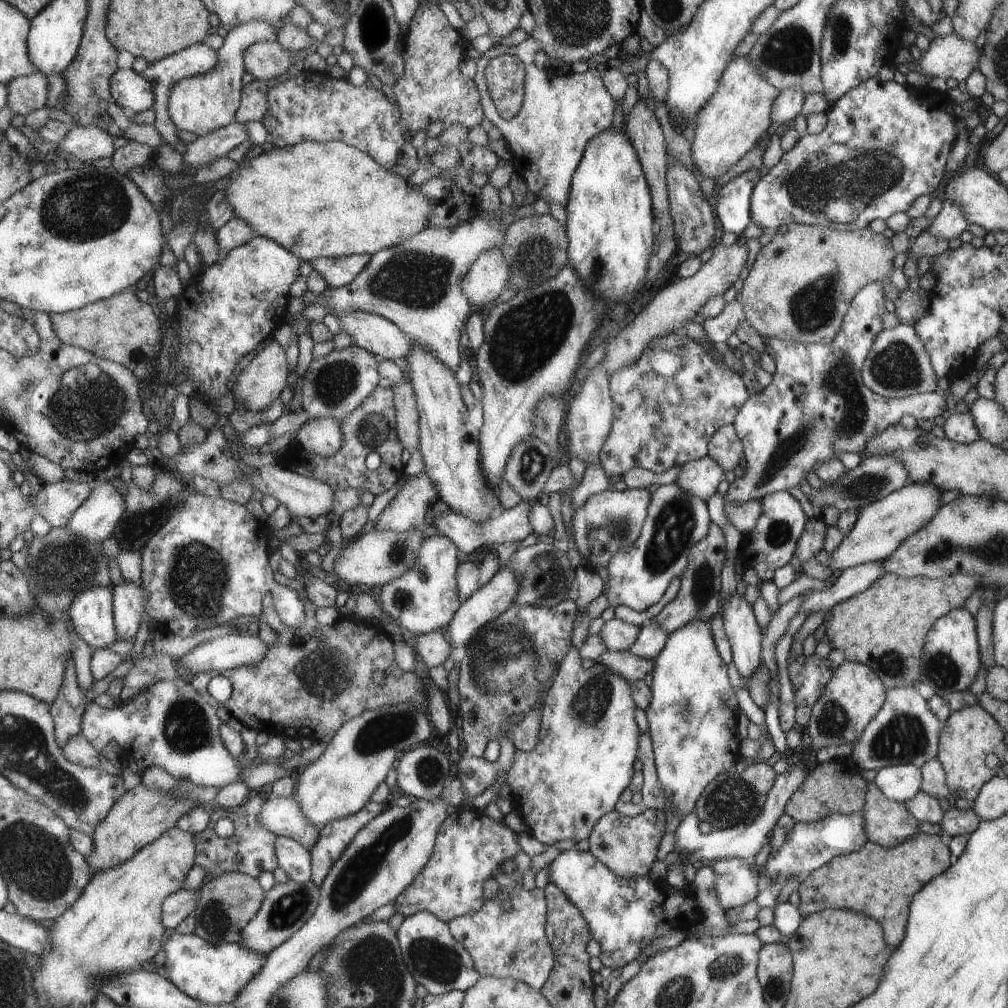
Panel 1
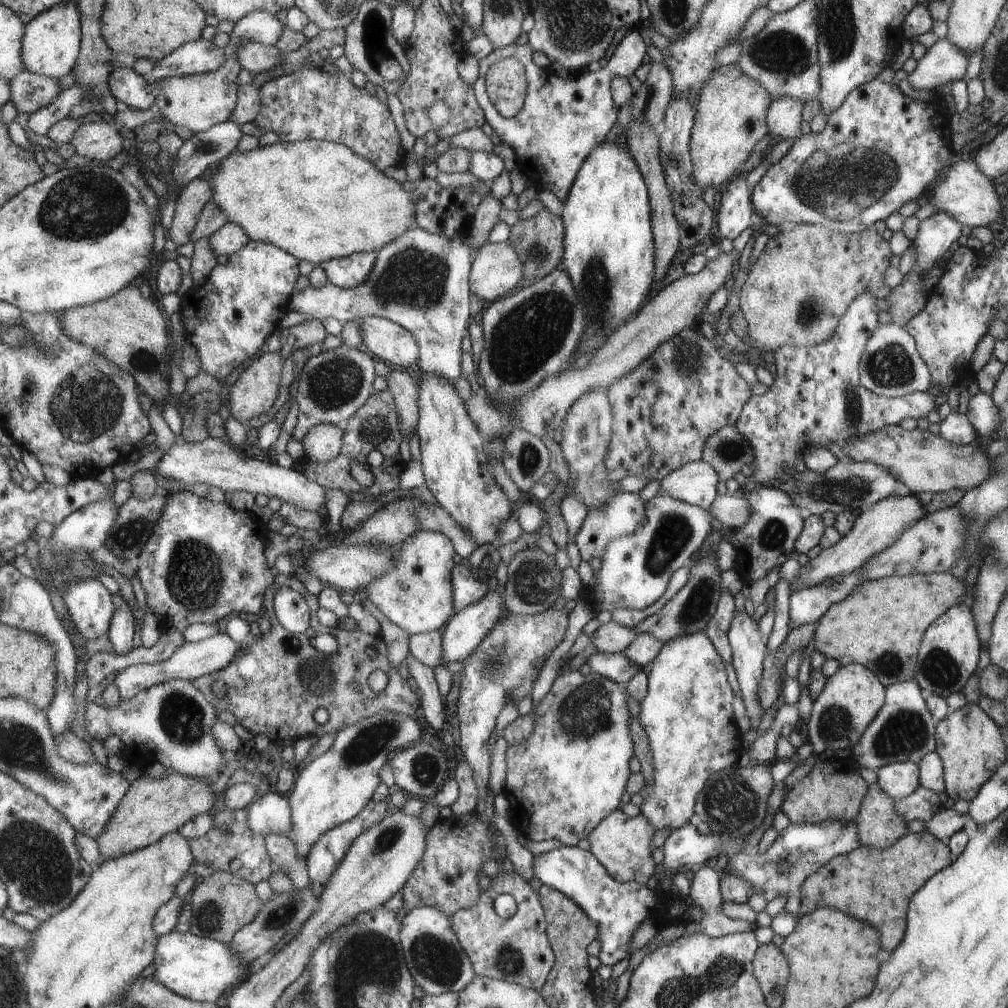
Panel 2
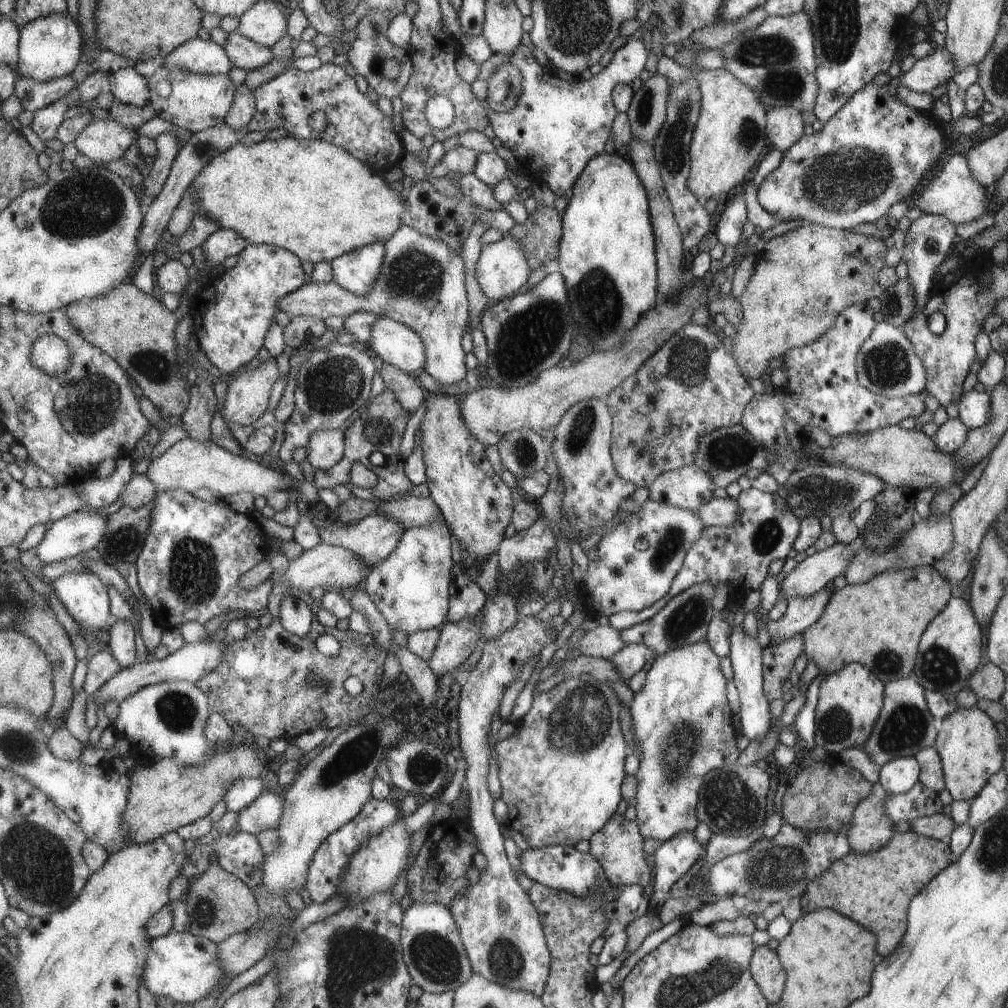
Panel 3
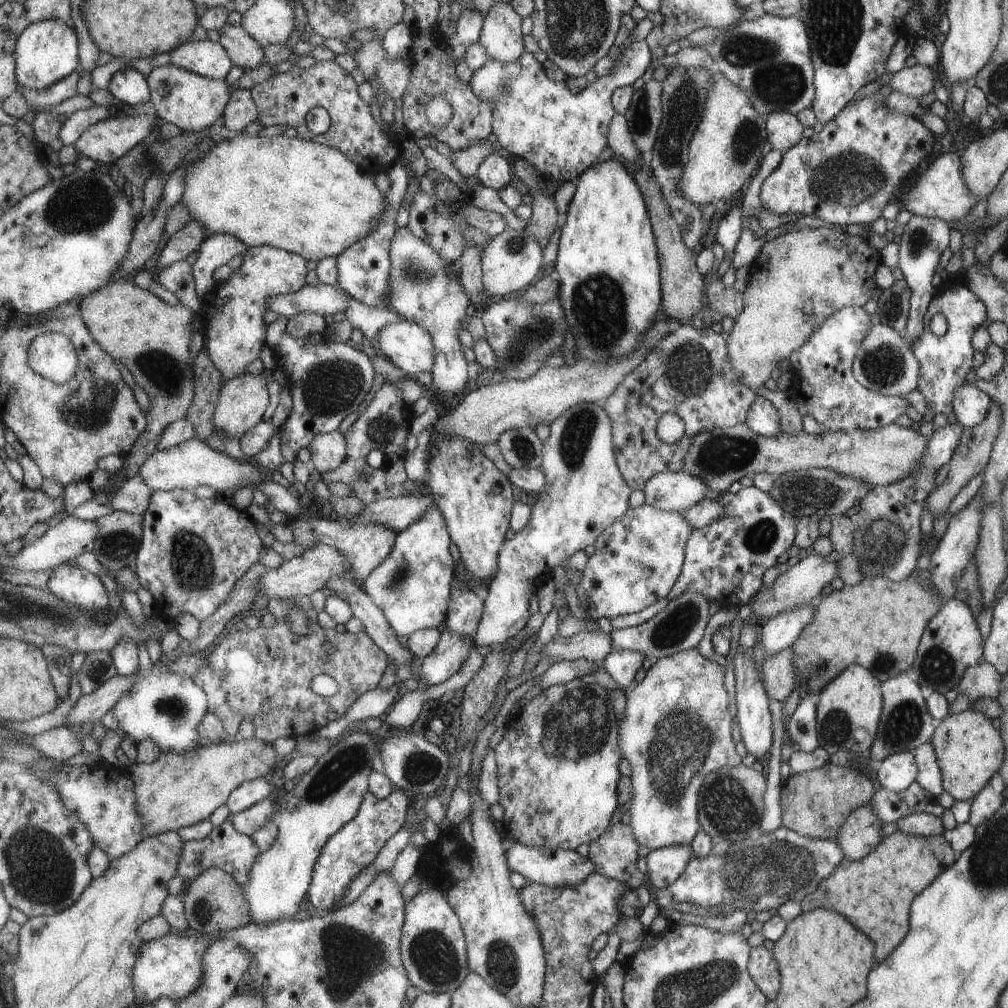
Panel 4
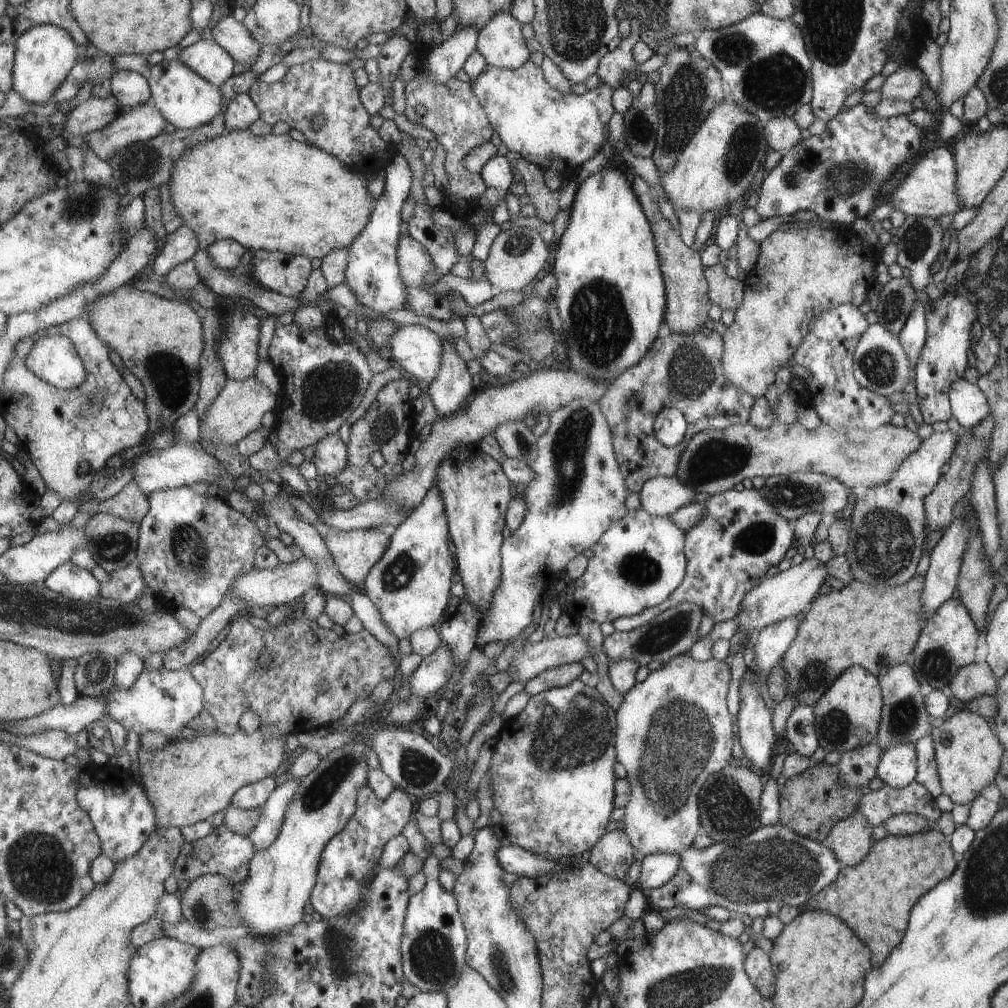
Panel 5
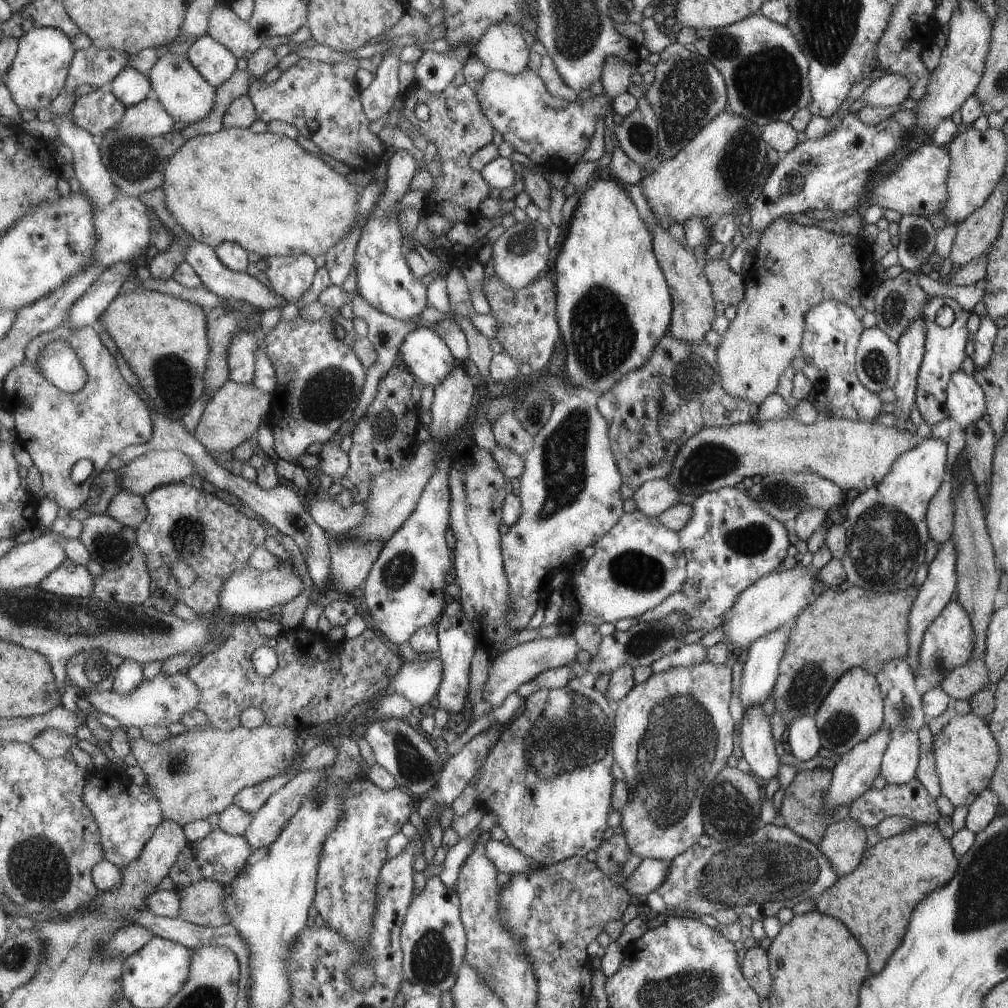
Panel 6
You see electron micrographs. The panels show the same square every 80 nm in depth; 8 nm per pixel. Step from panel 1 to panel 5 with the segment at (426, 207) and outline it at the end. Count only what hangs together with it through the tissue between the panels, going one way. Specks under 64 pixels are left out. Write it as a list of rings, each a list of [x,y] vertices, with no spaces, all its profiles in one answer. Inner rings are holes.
[[[235,129],[227,131],[220,137],[215,137],[210,141],[199,143],[194,149],[189,149],[187,155],[176,161],[173,167],[170,187],[171,199],[178,208],[184,224],[189,225],[199,237],[201,249],[208,249],[213,242],[218,240],[231,239],[240,242],[251,252],[267,249],[293,256],[305,255],[310,259],[324,259],[333,251],[350,247],[356,241],[356,238],[368,228],[378,200],[369,191],[368,184],[371,177],[354,172],[336,154],[331,154],[329,151],[323,150],[321,147],[312,145],[309,142],[299,142],[295,138],[291,138],[288,133],[277,135],[275,132],[271,132],[268,135],[257,136],[249,129]]]

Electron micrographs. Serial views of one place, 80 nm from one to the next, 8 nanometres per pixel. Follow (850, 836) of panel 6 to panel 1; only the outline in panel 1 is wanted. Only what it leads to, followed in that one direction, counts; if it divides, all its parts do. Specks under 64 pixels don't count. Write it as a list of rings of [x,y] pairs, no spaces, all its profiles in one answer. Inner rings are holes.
[[[875,782],[866,783],[861,816],[864,818],[867,840],[882,847],[891,848],[899,845],[919,832],[917,830],[919,822],[916,818],[913,818],[905,803],[890,801],[888,798],[885,798],[884,791]]]

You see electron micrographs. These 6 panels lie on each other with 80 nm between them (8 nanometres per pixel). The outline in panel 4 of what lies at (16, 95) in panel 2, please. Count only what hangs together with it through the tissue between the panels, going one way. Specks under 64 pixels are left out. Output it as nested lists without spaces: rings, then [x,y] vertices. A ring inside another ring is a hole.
[[[79,70],[73,71],[69,76],[65,77],[61,82],[52,84],[48,89],[38,91],[18,85],[18,89],[25,95],[32,111],[38,112],[45,108],[61,104],[63,100],[71,98],[77,94],[77,82],[79,82],[81,74]]]

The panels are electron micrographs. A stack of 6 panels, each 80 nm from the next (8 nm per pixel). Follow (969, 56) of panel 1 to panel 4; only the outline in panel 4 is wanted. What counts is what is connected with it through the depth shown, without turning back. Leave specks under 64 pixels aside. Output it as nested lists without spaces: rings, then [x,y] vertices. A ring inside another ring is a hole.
[[[915,63],[894,72],[889,84],[891,91],[899,91],[919,99],[932,90],[935,78],[936,72],[932,68]]]

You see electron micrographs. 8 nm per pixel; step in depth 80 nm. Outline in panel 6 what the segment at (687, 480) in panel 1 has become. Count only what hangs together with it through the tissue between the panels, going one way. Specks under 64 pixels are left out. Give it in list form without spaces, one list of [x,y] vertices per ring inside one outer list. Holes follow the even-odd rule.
[[[659,477],[645,481],[631,497],[637,510],[646,517],[653,518],[676,505],[679,495],[680,492],[665,477]]]

